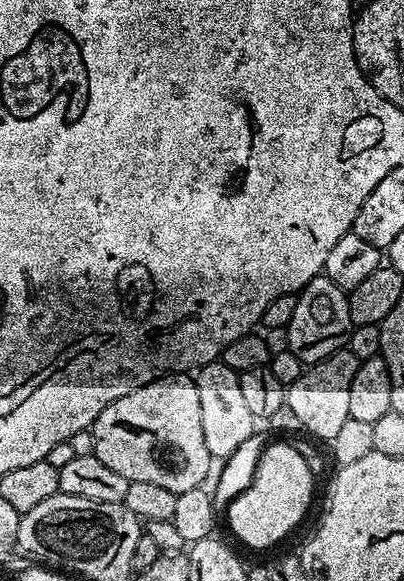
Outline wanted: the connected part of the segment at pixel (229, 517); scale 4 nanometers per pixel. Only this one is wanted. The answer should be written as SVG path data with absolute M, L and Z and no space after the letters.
M293 443L269 444L262 449L251 485L231 500L224 511L230 532L250 548L270 548L278 544L302 519L314 500L316 478Z

